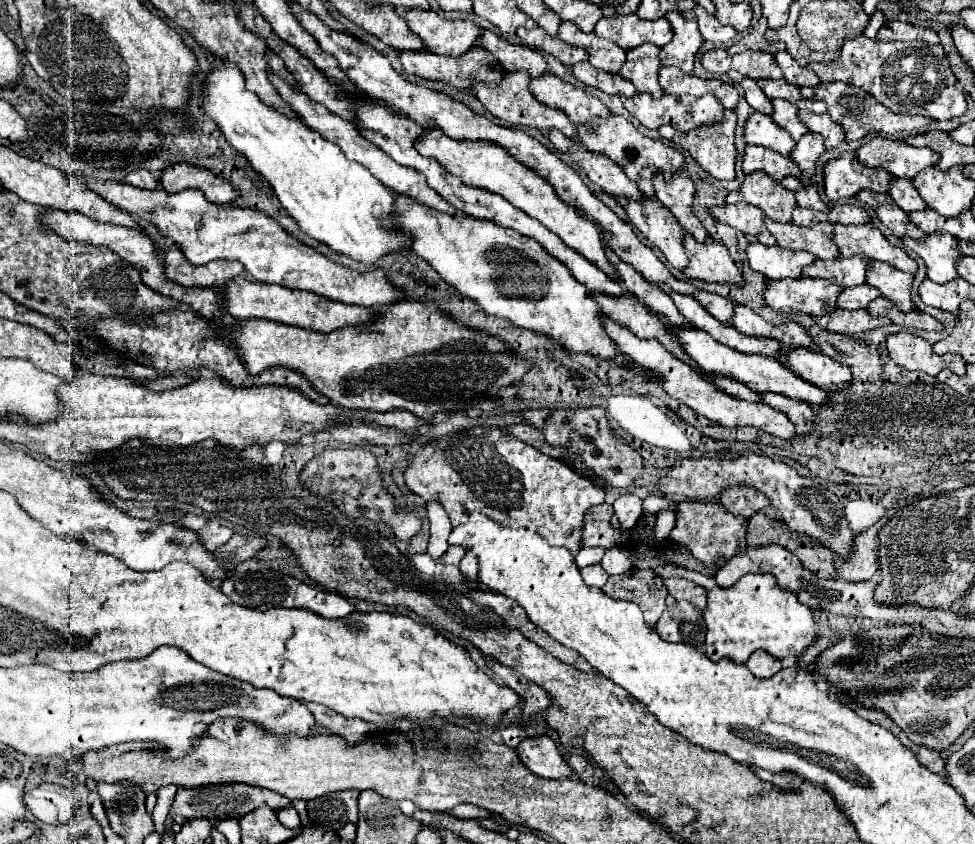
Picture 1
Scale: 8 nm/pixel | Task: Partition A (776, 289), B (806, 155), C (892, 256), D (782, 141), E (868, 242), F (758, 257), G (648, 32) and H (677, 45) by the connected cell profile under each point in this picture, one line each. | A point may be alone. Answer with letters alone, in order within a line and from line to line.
A
B
C E
D
F
G
H

